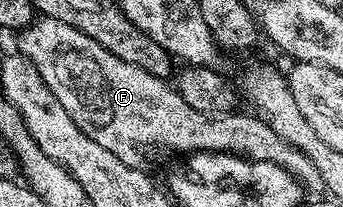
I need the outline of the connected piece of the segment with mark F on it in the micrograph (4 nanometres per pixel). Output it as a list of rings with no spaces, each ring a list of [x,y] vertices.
[[[41,16],[39,20],[33,20],[19,30],[21,49],[19,52],[38,71],[38,75],[42,75],[54,99],[58,99],[58,103],[66,107],[66,115],[70,115],[78,128],[86,135],[90,135],[90,139],[94,139],[94,143],[106,147],[106,151],[110,151],[114,156],[131,162],[132,152],[135,149],[173,149],[174,152],[180,153],[176,155],[235,153],[251,162],[270,161],[283,169],[289,169],[305,190],[325,188],[322,175],[311,159],[298,147],[282,139],[257,115],[251,112],[236,113],[236,111],[210,115],[196,111],[165,78],[150,75],[150,71],[134,63],[126,63],[126,59],[120,59],[118,55],[102,47],[102,43],[90,39],[90,35],[75,29],[70,23],[45,16]]]

